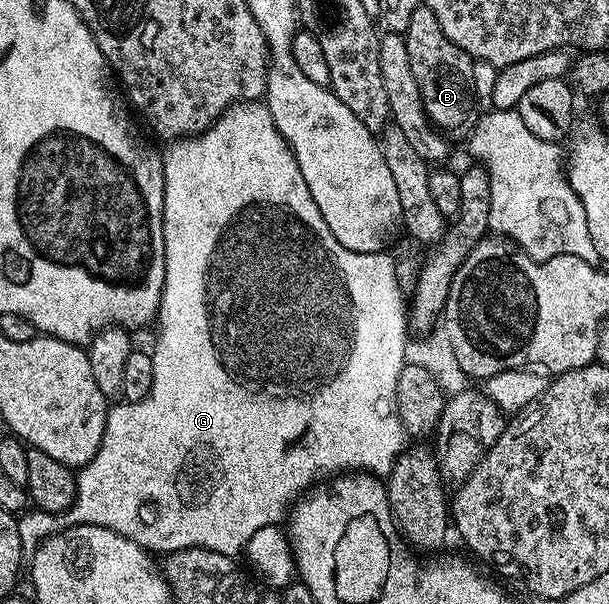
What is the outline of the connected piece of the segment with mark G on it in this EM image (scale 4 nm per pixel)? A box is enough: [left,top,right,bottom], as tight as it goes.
[18,102,409,557]

